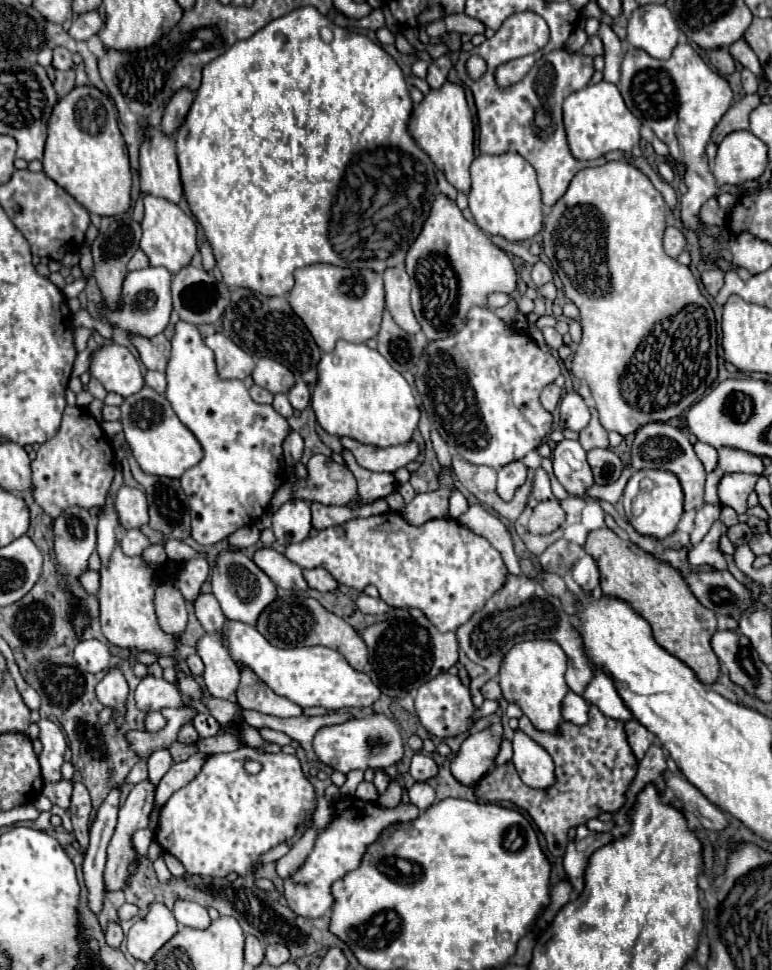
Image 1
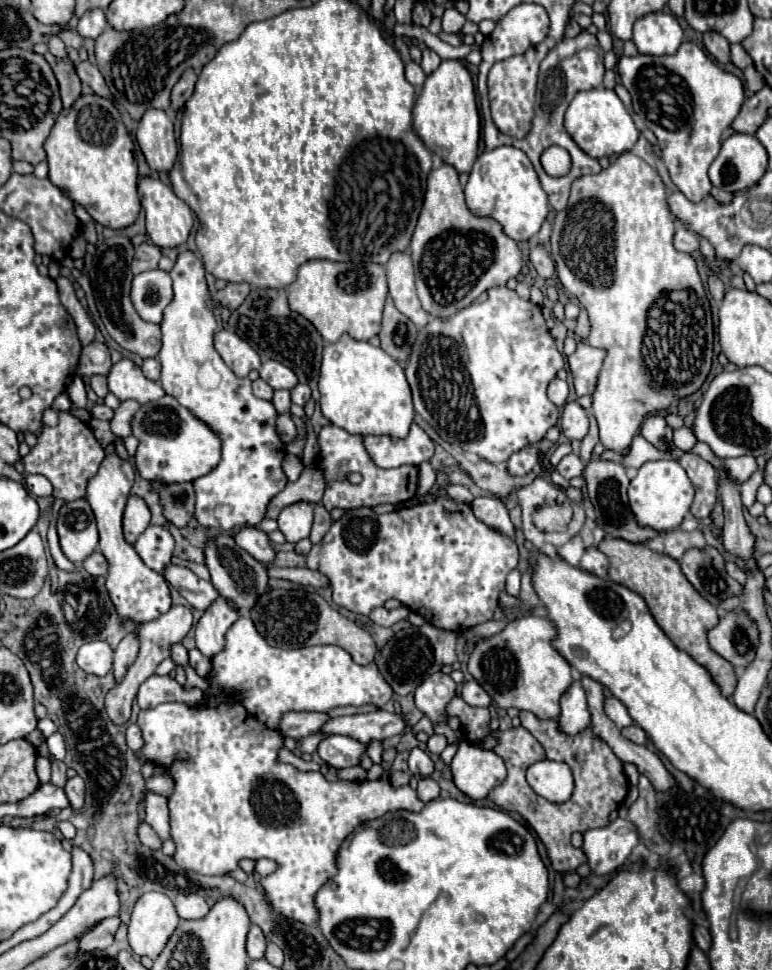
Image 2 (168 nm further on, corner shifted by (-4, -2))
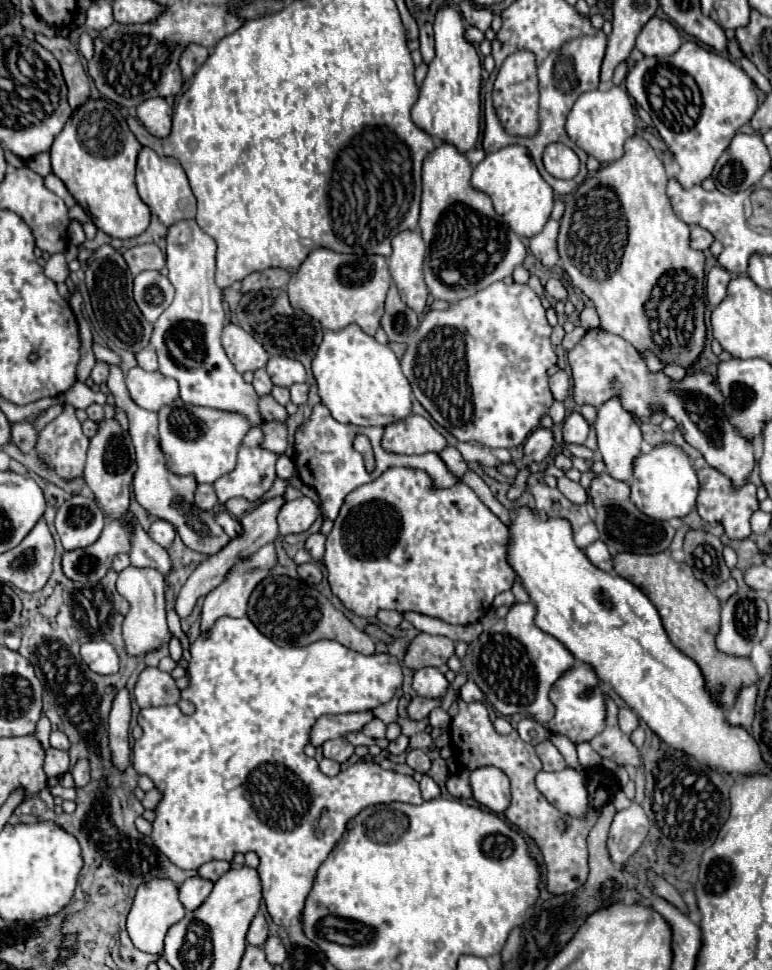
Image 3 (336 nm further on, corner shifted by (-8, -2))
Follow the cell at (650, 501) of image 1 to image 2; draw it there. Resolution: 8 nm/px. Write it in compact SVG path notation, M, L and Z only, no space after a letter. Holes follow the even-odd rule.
M649 460L645 462L629 486L629 506L641 526L665 532L681 524L683 516L689 512L695 488L677 460Z

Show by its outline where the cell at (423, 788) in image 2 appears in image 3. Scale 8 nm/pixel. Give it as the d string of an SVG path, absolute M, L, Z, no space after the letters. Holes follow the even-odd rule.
M427 774L421 780L421 792L423 792L423 800L433 800L439 798L439 786L435 784L433 778L429 778Z

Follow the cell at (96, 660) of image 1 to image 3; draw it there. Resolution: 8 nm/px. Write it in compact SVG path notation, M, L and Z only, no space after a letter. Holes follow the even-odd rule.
M105 640L85 642L81 646L81 658L97 674L117 674L119 670L119 656Z

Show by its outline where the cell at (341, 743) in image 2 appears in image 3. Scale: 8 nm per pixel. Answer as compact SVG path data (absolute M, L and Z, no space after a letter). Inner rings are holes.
M335 738L335 740L327 740L323 744L325 758L331 758L331 760L335 760L339 764L347 762L353 756L353 752L355 752L355 746L347 738Z

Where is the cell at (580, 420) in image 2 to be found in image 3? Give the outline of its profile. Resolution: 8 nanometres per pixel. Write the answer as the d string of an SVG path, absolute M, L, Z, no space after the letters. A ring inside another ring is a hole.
M571 412L563 422L563 440L567 444L583 444L587 434L589 434L589 422L579 412Z

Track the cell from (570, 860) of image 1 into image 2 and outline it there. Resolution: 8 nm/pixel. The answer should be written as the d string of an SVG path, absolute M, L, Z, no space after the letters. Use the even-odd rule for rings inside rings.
M617 818L603 828L587 830L583 838L583 852L593 874L615 872L639 844L637 828L627 818Z

